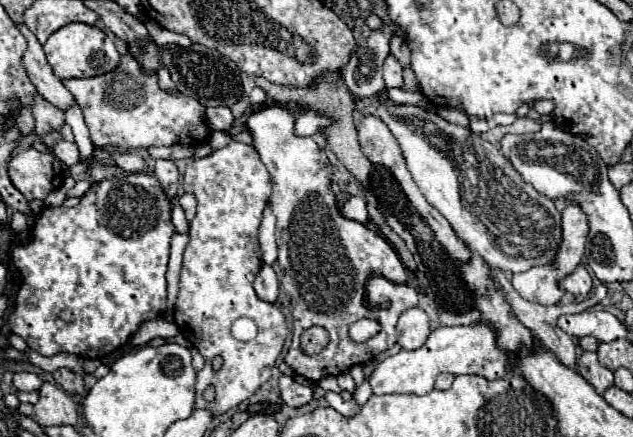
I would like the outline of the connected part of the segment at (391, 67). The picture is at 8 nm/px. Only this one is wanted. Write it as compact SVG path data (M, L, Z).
M388 54L382 68L384 68L386 86L388 88L400 88L402 86L402 66L400 66L400 62L392 54Z

